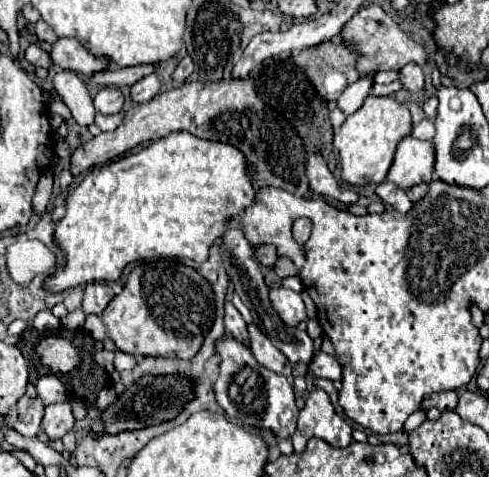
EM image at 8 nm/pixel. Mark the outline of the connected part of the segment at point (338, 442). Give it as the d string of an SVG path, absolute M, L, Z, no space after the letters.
M315 389L309 399L305 401L305 409L299 413L297 419L297 431L293 435L295 451L301 453L311 437L317 437L331 447L343 449L347 447L353 437L353 429L349 423L335 413L329 395L323 389Z

